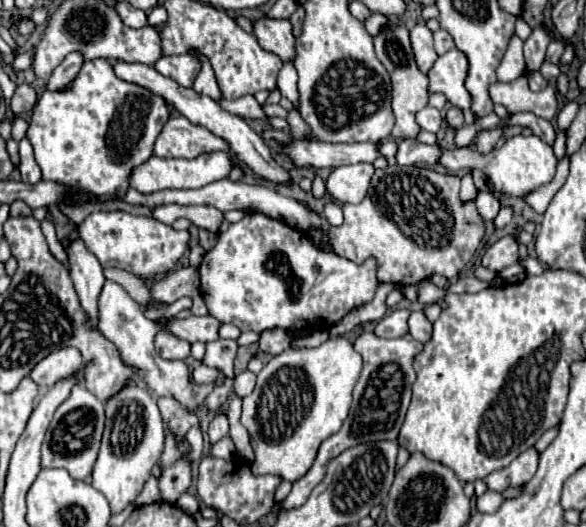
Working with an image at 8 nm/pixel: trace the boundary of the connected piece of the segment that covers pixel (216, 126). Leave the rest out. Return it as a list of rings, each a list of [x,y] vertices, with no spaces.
[[[113,60],[111,66],[113,66],[115,74],[117,74],[121,80],[125,80],[125,82],[135,82],[135,84],[139,84],[139,86],[151,90],[153,94],[163,96],[163,98],[165,98],[171,106],[175,106],[185,118],[189,118],[189,122],[199,124],[199,126],[211,130],[213,134],[225,138],[225,140],[229,142],[229,146],[231,146],[231,152],[237,154],[239,160],[245,162],[245,166],[251,168],[255,174],[259,174],[259,176],[263,176],[265,180],[271,180],[271,182],[275,182],[275,184],[279,184],[279,182],[289,182],[289,180],[291,180],[291,178],[289,178],[289,172],[285,172],[285,170],[273,160],[273,154],[271,154],[271,150],[267,150],[267,146],[263,144],[263,138],[261,138],[257,132],[253,132],[253,130],[249,128],[249,124],[247,124],[243,118],[239,118],[239,116],[235,116],[235,114],[229,114],[229,112],[223,110],[215,100],[211,100],[211,98],[207,98],[207,96],[201,96],[201,94],[197,94],[197,92],[191,90],[191,88],[181,88],[177,82],[173,82],[171,78],[165,78],[165,76],[159,74],[153,66],[147,66],[147,64],[131,64],[131,62]]]

